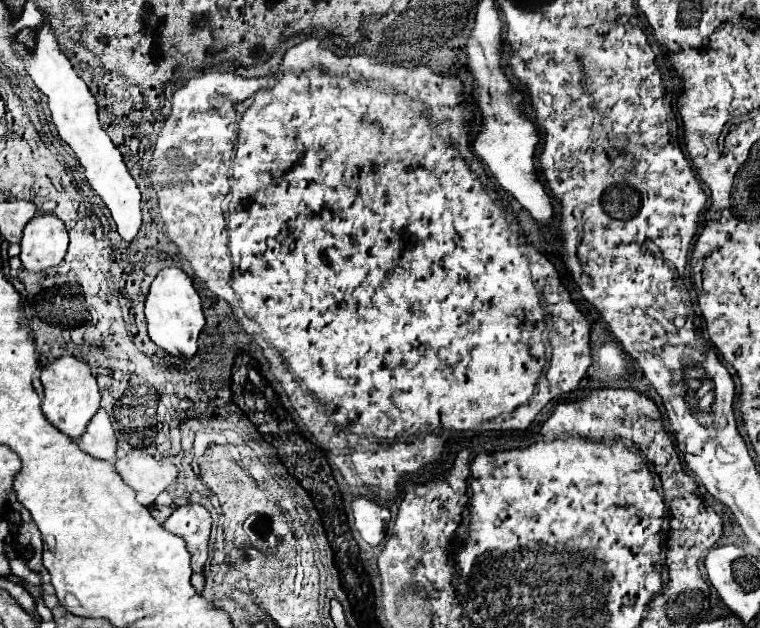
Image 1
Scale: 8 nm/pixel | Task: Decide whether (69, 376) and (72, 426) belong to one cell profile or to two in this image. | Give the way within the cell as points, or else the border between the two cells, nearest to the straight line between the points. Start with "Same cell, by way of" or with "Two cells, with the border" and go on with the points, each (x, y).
Same cell, by way of (69, 400)

